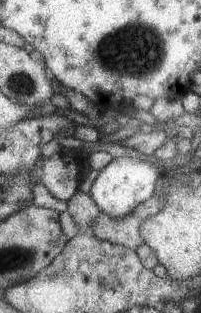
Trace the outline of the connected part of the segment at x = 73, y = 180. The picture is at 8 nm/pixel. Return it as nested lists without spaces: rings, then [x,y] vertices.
[[[61,148],[49,158],[39,157],[30,170],[30,185],[43,184],[59,200],[68,201],[84,180],[83,150]]]

